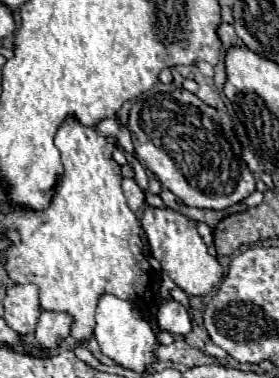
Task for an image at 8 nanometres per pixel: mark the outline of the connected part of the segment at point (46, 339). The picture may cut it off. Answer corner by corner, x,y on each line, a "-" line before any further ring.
41,312
37,328
35,328
35,340
39,342
39,346
47,350
55,350
69,336
71,322
73,318
67,314

